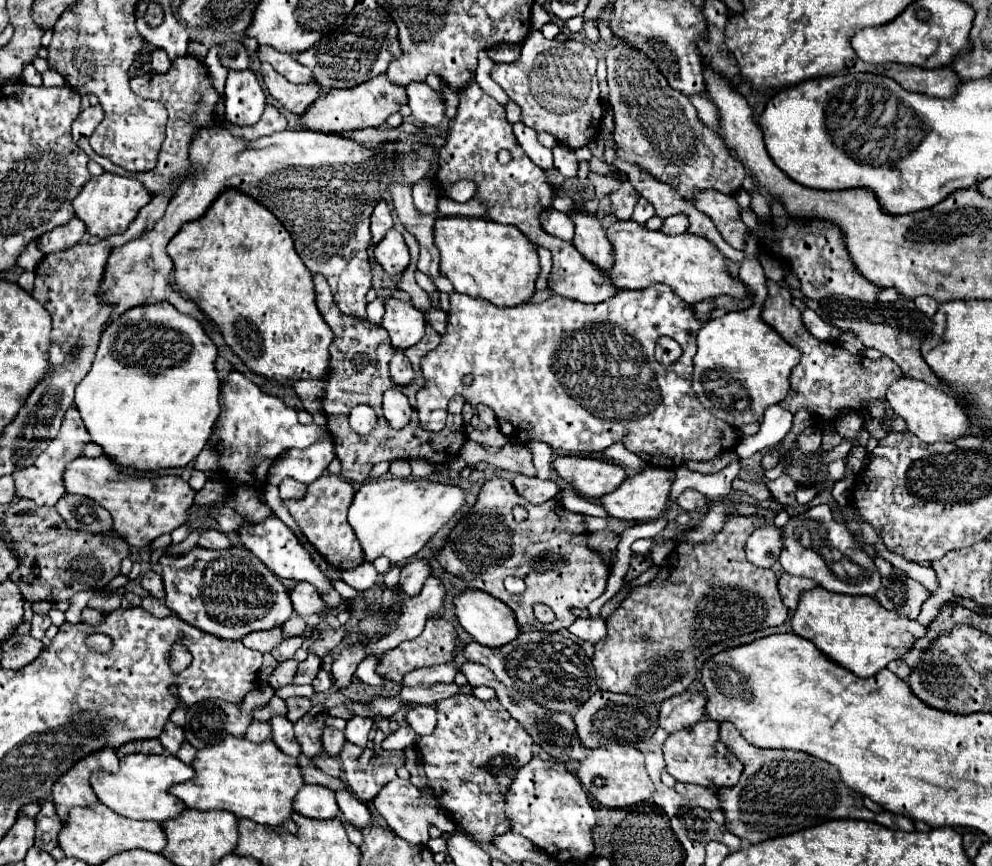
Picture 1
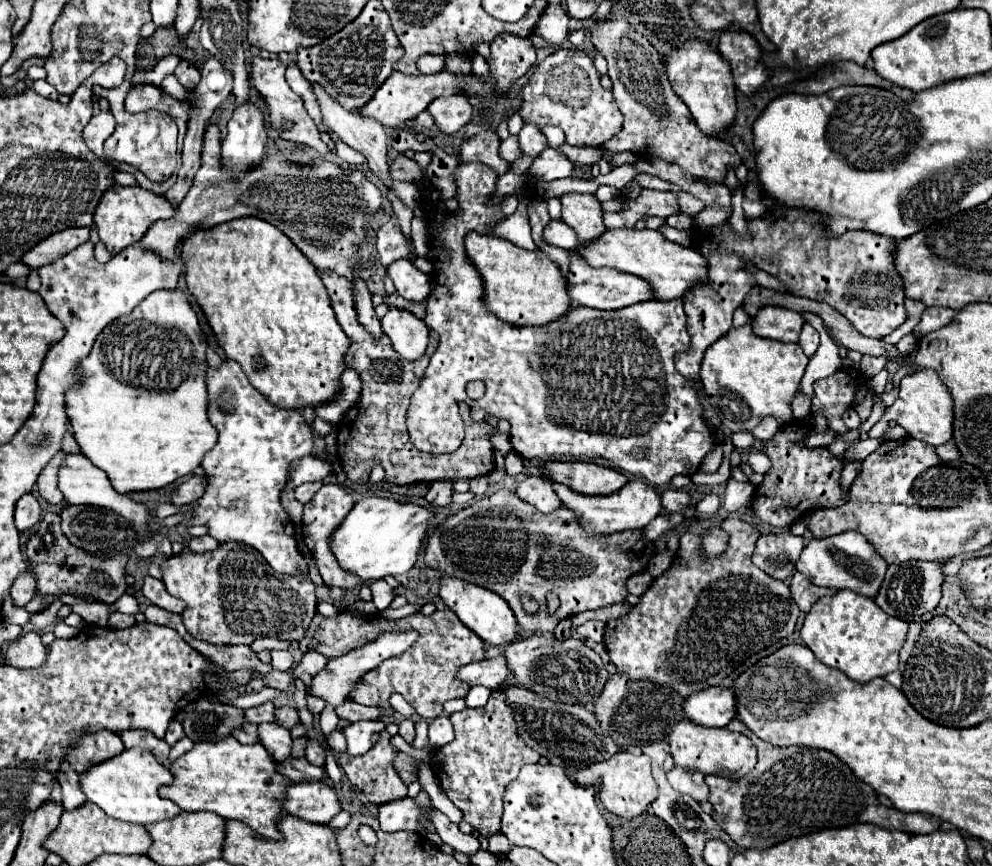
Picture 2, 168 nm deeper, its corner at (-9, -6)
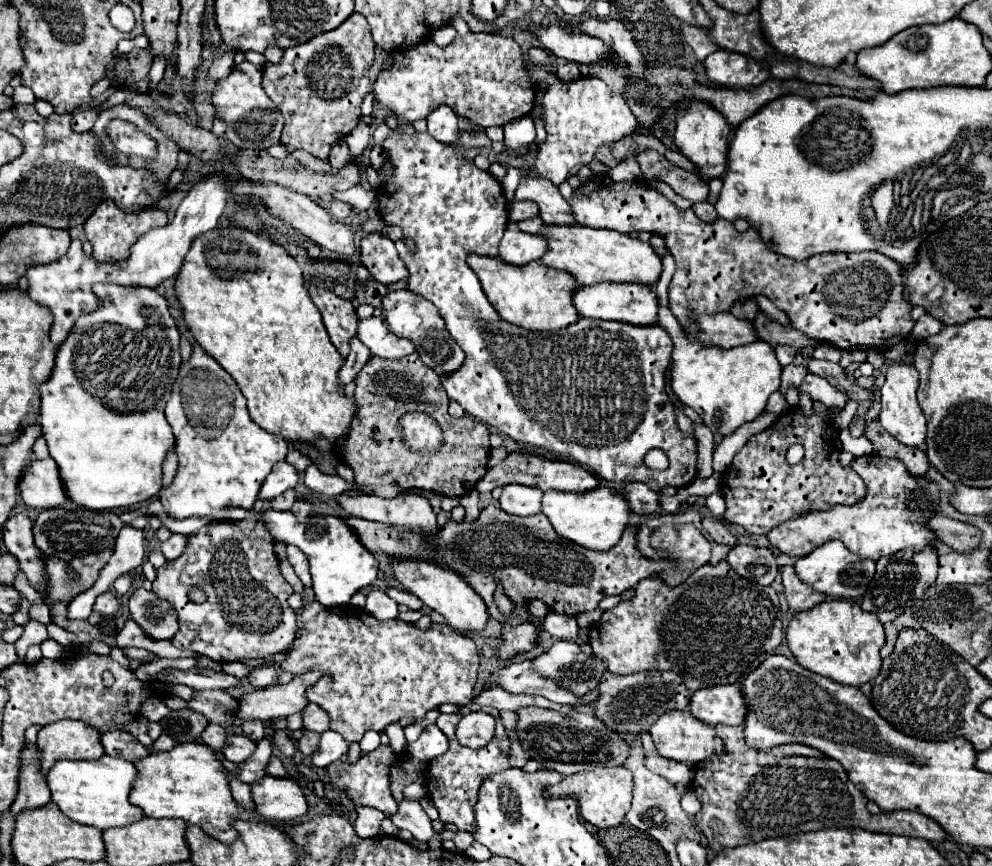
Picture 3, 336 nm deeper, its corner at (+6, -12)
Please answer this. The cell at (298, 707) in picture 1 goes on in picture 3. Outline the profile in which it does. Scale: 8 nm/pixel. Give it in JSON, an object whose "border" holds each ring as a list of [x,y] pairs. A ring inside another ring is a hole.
{"border":[[[236,721],[242,727],[242,733],[252,739],[252,741],[260,741],[264,737],[264,723],[262,721]]]}

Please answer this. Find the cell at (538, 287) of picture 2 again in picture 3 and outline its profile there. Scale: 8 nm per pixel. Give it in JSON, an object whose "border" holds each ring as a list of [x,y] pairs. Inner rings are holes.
{"border":[[[470,255],[468,265],[478,275],[486,297],[496,307],[500,317],[512,325],[520,325],[524,329],[534,331],[556,331],[580,319],[580,313],[572,305],[572,293],[576,293],[580,285],[570,273],[544,267],[544,263],[540,261],[514,267],[500,261],[498,257],[480,257],[480,255]]]}

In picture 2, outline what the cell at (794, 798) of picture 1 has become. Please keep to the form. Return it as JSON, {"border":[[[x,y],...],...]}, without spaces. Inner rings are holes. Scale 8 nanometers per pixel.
{"border":[[[733,719],[727,729],[743,733],[755,743],[759,757],[757,767],[739,781],[729,781],[725,777],[705,777],[705,781],[711,789],[709,801],[713,805],[713,819],[743,849],[767,849],[793,837],[855,823],[873,823],[883,829],[899,829],[905,833],[933,833],[941,825],[937,817],[901,813],[881,805],[877,793],[829,751],[773,747],[763,743],[737,719]]]}

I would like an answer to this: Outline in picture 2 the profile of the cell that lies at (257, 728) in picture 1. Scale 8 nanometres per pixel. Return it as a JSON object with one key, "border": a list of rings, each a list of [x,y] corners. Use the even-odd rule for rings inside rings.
{"border":[[[245,723],[241,729],[235,729],[233,731],[233,737],[241,743],[259,743],[259,731],[257,731],[257,725],[253,723]]]}

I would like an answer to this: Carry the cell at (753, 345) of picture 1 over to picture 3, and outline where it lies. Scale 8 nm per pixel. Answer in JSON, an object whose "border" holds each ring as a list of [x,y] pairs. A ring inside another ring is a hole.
{"border":[[[666,253],[666,257],[662,259],[664,271],[662,271],[660,279],[656,283],[656,293],[660,303],[659,307],[659,325],[670,335],[674,351],[672,351],[672,391],[674,395],[688,407],[692,407],[704,421],[706,427],[712,429],[714,435],[726,437],[732,435],[740,425],[754,421],[766,407],[770,393],[780,389],[780,375],[782,375],[782,367],[774,355],[774,349],[766,343],[766,341],[754,341],[750,345],[738,345],[732,349],[718,349],[718,347],[704,347],[698,343],[692,343],[684,337],[684,331],[676,317],[670,311],[668,300],[668,286],[674,275],[674,259],[670,253]]]}

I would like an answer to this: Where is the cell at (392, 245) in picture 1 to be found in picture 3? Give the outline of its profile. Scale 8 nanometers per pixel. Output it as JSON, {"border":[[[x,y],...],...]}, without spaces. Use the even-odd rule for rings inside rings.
{"border":[[[408,289],[388,293],[382,299],[382,315],[384,315],[384,323],[388,325],[388,329],[398,337],[410,339],[414,343],[416,353],[420,355],[422,363],[428,365],[440,377],[444,377],[444,373],[454,373],[460,367],[460,363],[464,363],[466,355],[458,347],[458,343],[448,335],[448,331],[444,331],[446,329],[444,319],[440,317],[438,309],[424,297],[408,291]]]}

